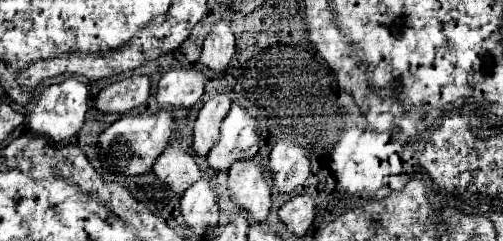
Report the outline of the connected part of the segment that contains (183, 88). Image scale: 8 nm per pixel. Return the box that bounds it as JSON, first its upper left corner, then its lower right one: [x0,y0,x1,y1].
[158,65,206,109]

